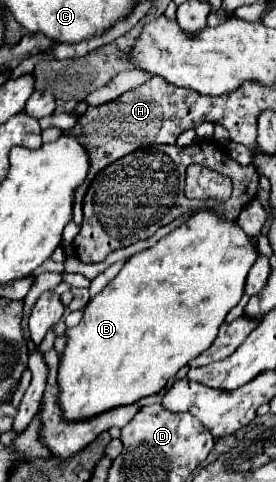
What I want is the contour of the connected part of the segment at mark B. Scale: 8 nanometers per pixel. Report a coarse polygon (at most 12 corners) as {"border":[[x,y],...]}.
{"border":[[200,209],[68,331],[64,417],[162,391],[258,255]]}

